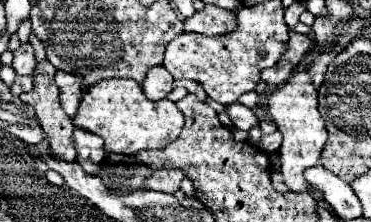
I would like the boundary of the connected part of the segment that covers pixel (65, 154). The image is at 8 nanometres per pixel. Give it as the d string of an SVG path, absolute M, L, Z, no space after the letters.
M39 62L33 74L33 90L27 94L21 94L21 102L35 108L35 114L45 128L49 136L49 154L66 162L76 159L76 150L73 146L73 138L69 132L73 132L73 122L69 116L65 116L61 104L59 104L59 88L53 82L57 68L53 64Z

